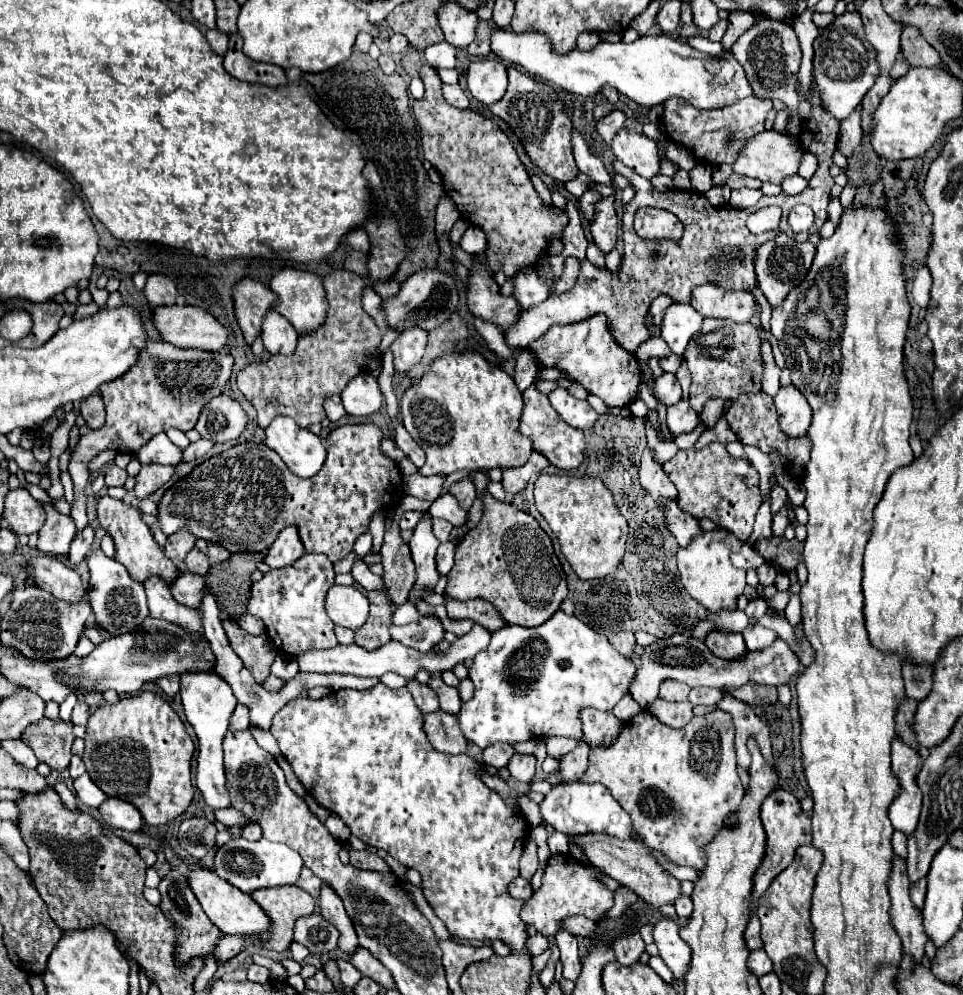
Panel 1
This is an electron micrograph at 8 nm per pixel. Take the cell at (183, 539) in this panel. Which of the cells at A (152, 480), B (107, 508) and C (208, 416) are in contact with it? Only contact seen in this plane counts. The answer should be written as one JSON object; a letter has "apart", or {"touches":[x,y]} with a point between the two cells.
{"A":"apart","B":{"touches":[170,560]},"C":"apart"}

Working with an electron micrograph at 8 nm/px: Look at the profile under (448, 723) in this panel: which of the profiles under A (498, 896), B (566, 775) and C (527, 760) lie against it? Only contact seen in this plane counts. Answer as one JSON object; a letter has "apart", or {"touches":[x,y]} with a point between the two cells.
{"A":{"touches":[431,745]},"B":"apart","C":"apart"}

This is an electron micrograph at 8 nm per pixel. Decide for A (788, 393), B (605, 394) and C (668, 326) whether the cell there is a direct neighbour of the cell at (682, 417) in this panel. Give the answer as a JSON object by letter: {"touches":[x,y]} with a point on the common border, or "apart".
{"A":"apart","B":"apart","C":"apart"}

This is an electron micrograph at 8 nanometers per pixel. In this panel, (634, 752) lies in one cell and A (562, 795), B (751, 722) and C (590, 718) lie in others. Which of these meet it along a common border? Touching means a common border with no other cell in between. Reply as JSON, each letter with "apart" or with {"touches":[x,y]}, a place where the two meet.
{"A":{"touches":[618,803]},"B":{"touches":[734,731]},"C":{"touches":[611,743]}}

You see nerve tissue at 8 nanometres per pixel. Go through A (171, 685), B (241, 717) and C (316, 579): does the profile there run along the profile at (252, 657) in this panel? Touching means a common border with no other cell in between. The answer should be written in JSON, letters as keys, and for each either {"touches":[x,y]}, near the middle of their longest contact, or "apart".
{"A":"apart","B":"apart","C":{"touches":[272,642]}}

